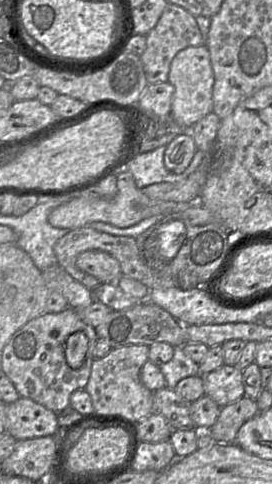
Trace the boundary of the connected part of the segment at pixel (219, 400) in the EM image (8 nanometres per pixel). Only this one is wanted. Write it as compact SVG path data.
M222 365L206 375L202 375L204 394L221 408L232 404L244 396L242 371L234 365Z

